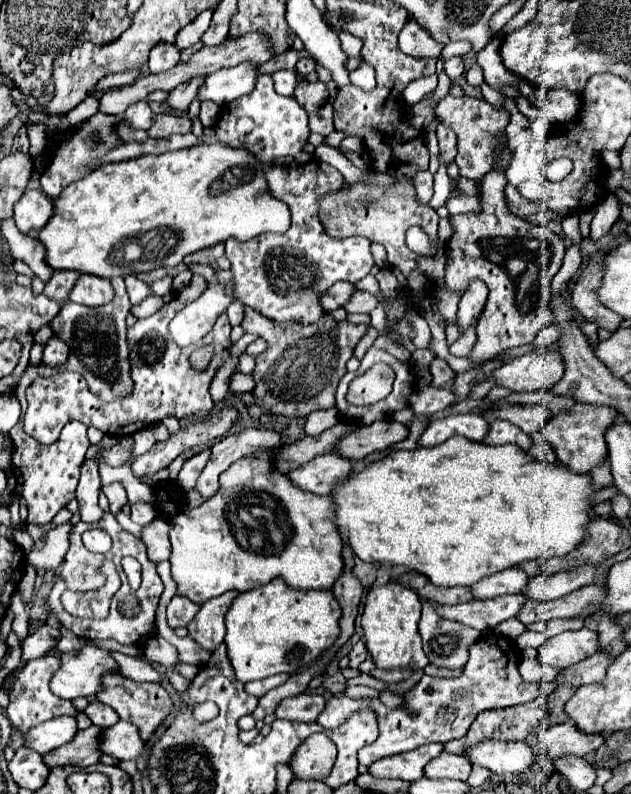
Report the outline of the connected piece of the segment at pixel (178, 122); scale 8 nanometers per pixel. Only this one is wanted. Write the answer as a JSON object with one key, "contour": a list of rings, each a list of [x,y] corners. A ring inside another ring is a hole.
{"contour":[[[155,114],[153,124],[147,130],[149,138],[165,138],[165,136],[171,136],[175,132],[179,132],[179,134],[191,132],[191,120],[179,118],[173,114]]]}

